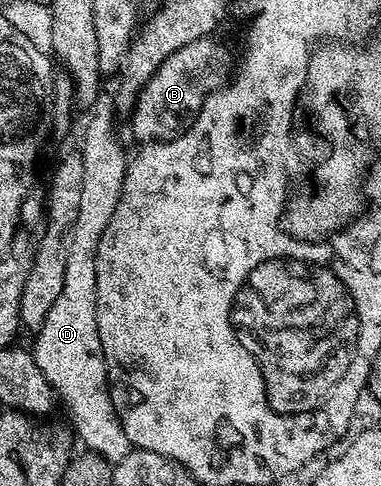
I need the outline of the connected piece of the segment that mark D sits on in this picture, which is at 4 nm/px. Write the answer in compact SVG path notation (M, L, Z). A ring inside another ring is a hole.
M102 92L97 95L92 106L88 107L89 127L85 130L85 139L81 142L79 153L83 160L83 192L79 192L79 216L75 220L71 231L71 237L67 245L67 276L63 284L63 292L51 304L51 312L43 320L43 324L36 331L37 343L31 346L31 353L35 364L43 368L43 376L53 385L53 393L65 405L69 413L67 419L72 433L76 435L86 451L93 451L112 464L123 460L130 452L130 444L127 432L121 427L119 416L113 407L113 401L109 395L109 365L105 363L105 353L99 340L99 328L97 327L97 277L95 276L95 256L97 245L111 220L115 216L115 208L119 204L119 196L123 192L123 180L127 165L127 153L121 147L117 134L113 131L113 110L115 111L115 98L111 93Z

